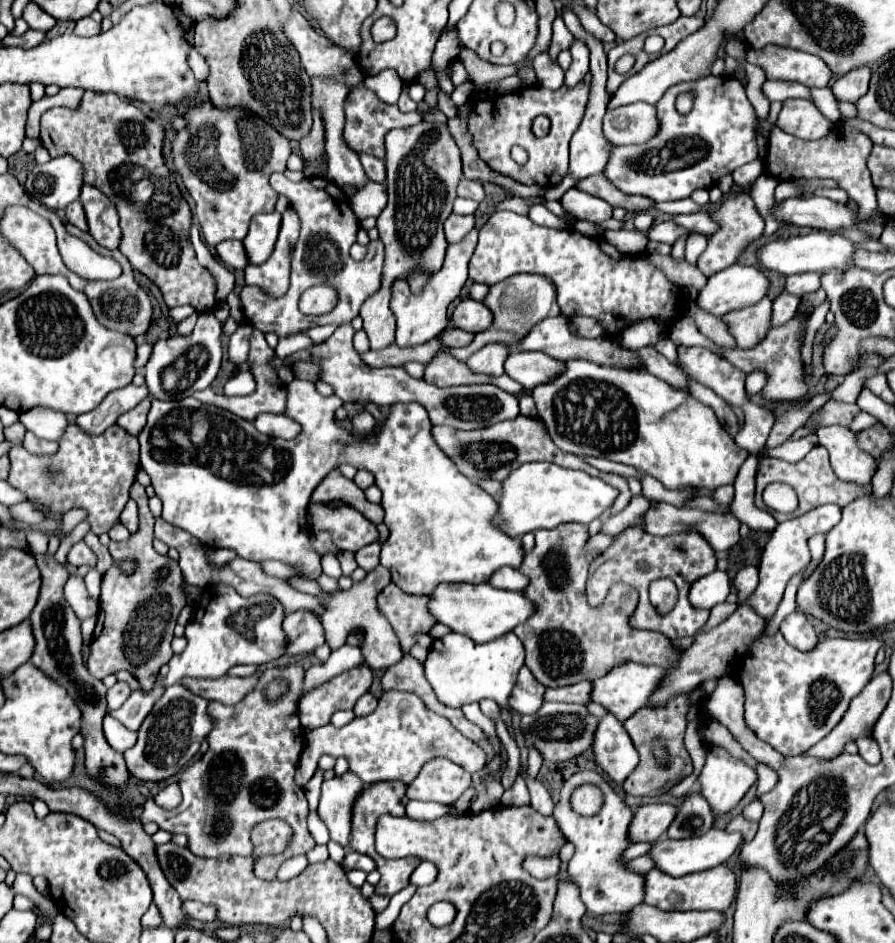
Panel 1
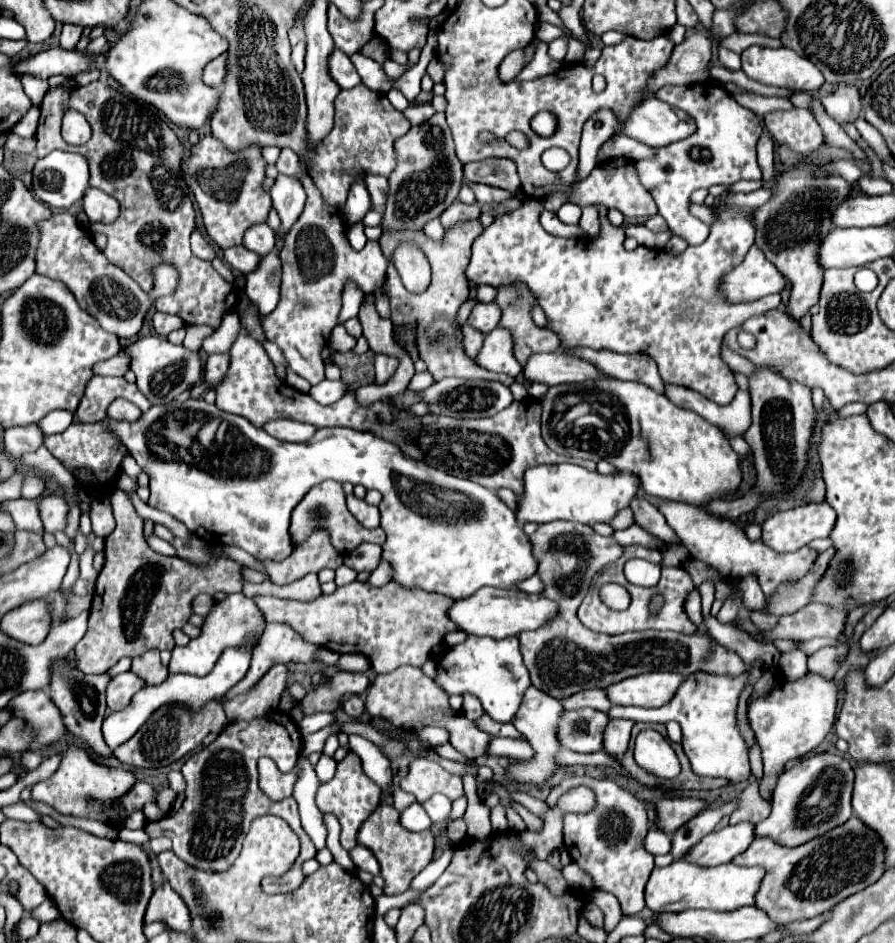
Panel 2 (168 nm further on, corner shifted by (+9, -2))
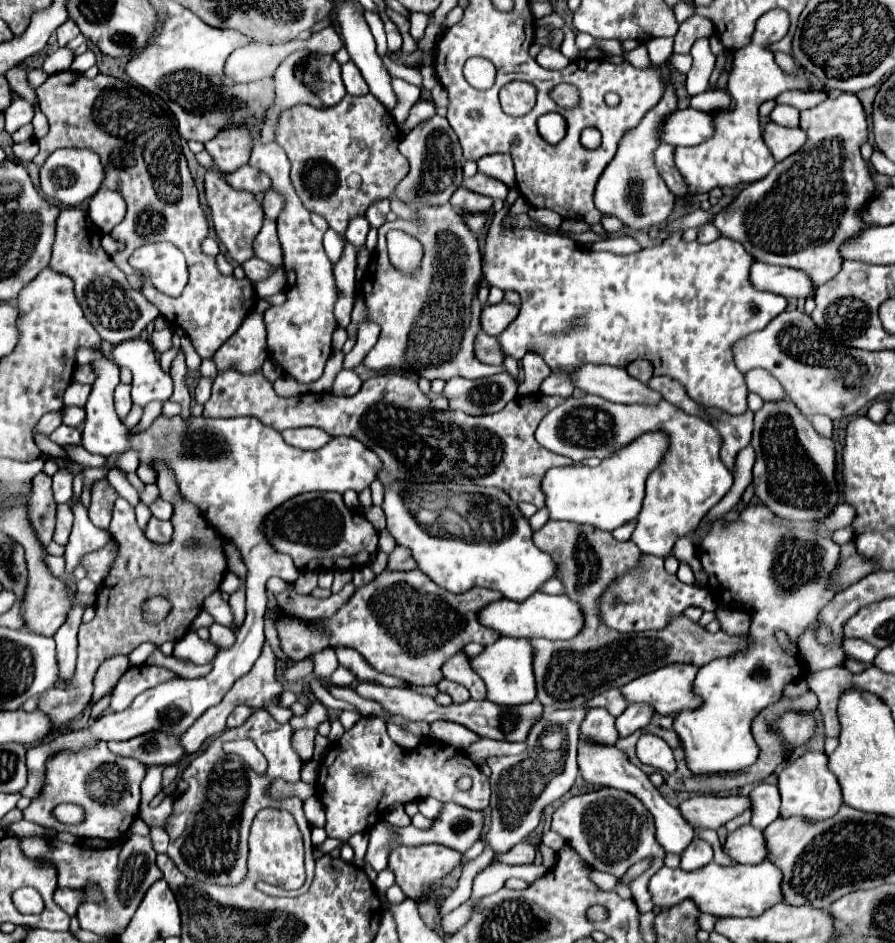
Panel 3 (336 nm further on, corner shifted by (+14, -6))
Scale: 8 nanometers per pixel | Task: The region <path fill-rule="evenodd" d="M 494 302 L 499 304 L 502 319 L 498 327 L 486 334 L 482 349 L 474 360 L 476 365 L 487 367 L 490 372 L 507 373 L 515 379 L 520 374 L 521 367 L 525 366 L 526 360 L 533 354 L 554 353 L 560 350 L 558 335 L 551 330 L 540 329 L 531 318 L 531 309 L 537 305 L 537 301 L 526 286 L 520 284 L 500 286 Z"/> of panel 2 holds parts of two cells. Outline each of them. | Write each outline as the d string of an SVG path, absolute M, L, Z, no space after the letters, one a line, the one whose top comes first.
M520 284L500 286L498 287L497 298L494 299L494 302L499 304L502 312L499 326L510 329L514 337L514 357L519 361L521 367L525 366L526 360L535 353L554 353L554 351L560 350L558 335L552 333L551 330L540 329L531 318L531 309L537 305L537 301L529 290L526 289L526 286Z
M498 326L486 334L482 349L474 361L490 372L507 373L515 379L520 374L521 366L514 357L514 337L510 329Z

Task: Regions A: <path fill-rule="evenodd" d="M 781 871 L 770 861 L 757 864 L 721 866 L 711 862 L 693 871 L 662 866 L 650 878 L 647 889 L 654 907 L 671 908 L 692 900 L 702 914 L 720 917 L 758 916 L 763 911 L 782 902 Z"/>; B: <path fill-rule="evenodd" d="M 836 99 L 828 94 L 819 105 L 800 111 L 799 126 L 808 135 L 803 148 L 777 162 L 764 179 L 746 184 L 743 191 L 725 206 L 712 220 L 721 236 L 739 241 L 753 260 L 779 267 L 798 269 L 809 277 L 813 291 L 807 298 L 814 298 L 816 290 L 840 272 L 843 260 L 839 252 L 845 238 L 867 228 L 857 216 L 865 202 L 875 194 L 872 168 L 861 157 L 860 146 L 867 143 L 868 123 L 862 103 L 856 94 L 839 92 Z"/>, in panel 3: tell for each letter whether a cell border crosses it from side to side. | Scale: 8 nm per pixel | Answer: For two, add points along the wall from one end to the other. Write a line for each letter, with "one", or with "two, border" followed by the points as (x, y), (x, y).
A: one
B: one

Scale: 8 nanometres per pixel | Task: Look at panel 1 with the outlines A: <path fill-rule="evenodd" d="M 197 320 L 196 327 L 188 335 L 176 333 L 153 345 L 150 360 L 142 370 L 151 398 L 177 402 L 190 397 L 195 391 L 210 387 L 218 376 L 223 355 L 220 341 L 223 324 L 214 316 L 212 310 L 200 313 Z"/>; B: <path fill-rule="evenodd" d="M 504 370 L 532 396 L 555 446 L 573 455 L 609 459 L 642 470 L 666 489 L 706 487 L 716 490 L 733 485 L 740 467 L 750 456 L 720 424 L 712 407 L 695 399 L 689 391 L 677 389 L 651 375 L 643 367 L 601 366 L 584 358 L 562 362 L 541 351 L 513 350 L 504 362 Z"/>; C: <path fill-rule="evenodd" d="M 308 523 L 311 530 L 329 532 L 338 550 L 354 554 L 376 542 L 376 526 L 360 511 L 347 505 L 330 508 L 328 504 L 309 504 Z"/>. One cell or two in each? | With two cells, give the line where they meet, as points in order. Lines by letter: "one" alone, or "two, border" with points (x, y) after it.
A: one
B: two, border (565, 362), (560, 374), (549, 381), (534, 386), (529, 392)
C: one

